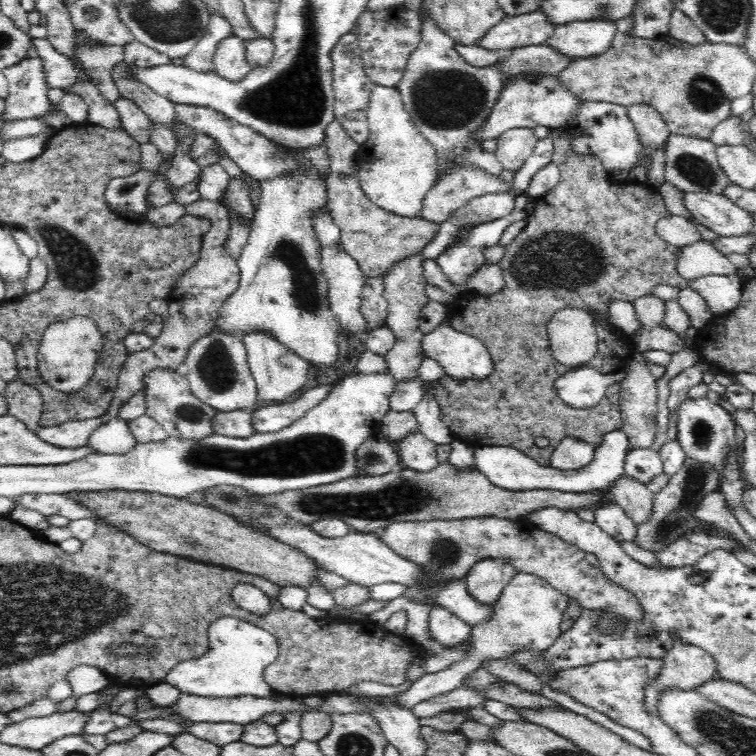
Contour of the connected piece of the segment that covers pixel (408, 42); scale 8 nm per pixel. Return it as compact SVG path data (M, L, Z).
M403 4L390 6L386 10L364 10L356 22L356 33L361 57L367 76L375 85L396 87L402 81L410 55L418 48L422 21L417 11L407 9Z

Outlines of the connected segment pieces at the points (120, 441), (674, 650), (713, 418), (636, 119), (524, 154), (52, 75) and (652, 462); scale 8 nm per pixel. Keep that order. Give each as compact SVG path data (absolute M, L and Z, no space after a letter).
M116 417L99 426L86 445L100 454L124 454L134 450L136 444L128 423Z
M675 641L672 648L669 648L665 655L661 658L663 667L658 676L650 681L648 686L644 688L644 706L648 712L659 714L658 705L664 692L671 689L680 689L688 691L698 686L702 686L705 682L714 679L716 674L716 659L710 655L708 651L696 647L692 644L686 644L684 641Z
M708 397L685 400L677 408L675 414L677 419L677 441L684 449L687 457L692 458L700 464L713 466L719 474L720 482L715 488L716 492L722 494L722 474L724 474L724 462L732 454L732 446L736 443L735 428L736 421L732 414L718 404L714 404Z
M632 104L625 108L628 119L634 124L640 141L645 145L645 158L629 173L630 179L645 182L652 156L656 150L665 146L671 132L660 112L657 112L656 108L650 104Z
M511 128L497 139L498 161L509 171L519 171L534 153L538 138L533 128Z
M47 38L33 39L38 56L44 61L44 70L48 87L70 89L83 80L76 67L76 61L58 52Z
M634 447L627 450L624 475L636 478L646 485L662 472L663 462L659 452L652 448Z

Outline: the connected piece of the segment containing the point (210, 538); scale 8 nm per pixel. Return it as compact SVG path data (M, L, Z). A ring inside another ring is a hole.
M88 490L88 492L68 492L68 497L70 494L74 493L74 496L80 496L79 500L82 505L88 507L88 509L92 509L92 515L95 516L97 520L102 519L102 521L106 521L106 524L114 525L116 528L132 535L134 539L140 541L140 543L150 547L157 552L164 552L166 554L172 554L182 557L188 557L190 560L194 560L196 562L204 562L206 564L210 563L216 566L222 566L224 568L234 568L239 572L246 572L256 576L262 576L262 578L272 582L274 585L277 585L280 588L285 588L286 586L296 586L300 587L306 591L308 591L315 583L320 583L319 581L319 565L313 560L313 558L308 557L304 552L301 552L300 549L288 545L278 539L274 539L274 537L256 529L252 529L252 527L248 527L248 525L244 523L240 523L236 517L232 517L232 515L228 515L214 507L209 507L208 505L202 506L200 504L190 502L185 498L178 498L174 496L166 496L158 493L150 493L150 492L130 492L126 490L102 490L98 492L92 492Z

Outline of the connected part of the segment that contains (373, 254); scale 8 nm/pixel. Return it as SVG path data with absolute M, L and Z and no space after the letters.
M331 172L326 177L327 204L331 218L341 230L344 250L358 261L364 277L384 276L395 262L420 252L438 232L439 224L421 217L402 217L379 208L366 196L357 175Z

